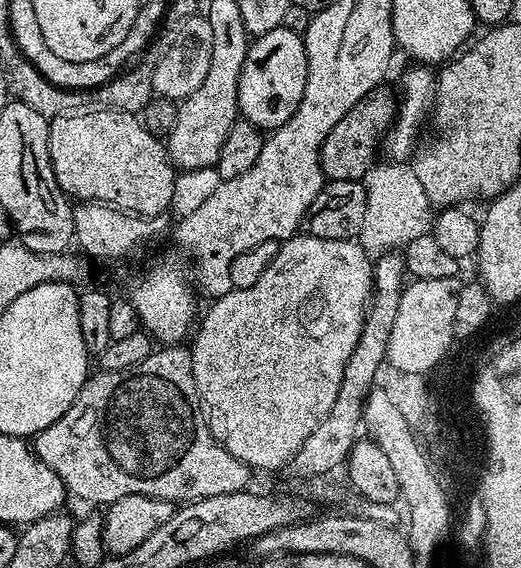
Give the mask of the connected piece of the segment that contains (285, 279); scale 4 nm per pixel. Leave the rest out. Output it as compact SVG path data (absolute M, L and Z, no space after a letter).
M298 233L286 239L276 248L273 260L265 267L265 272L250 285L231 289L225 295L216 296L213 303L204 311L199 319L199 326L192 336L193 372L197 392L201 394L201 402L207 412L209 430L222 447L227 449L239 461L243 461L251 469L262 467L265 471L273 471L276 467L284 468L299 453L299 445L315 433L315 425L331 413L331 405L335 405L335 397L339 393L339 385L343 381L343 369L347 365L347 357L351 357L351 349L355 349L355 341L359 341L359 333L363 329L365 312L369 306L369 298L373 296L373 264L369 252L361 248L360 242L353 239L324 239L311 237L308 233Z

